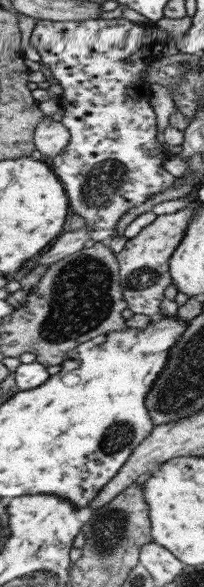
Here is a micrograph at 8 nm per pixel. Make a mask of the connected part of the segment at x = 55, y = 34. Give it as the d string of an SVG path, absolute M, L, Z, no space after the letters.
M123 17L114 19L95 18L85 21L36 20L32 36L30 37L30 43L40 55L40 62L48 66L47 69L51 72L51 75L59 82L60 98L58 99L58 103L62 106L63 110L60 122L67 128L70 135L69 142L64 147L64 151L52 161L53 173L59 178L59 182L65 191L69 213L75 212L75 214L85 220L85 227L88 227L89 230L89 239L92 239L94 242L105 243L109 240L115 234L114 228L117 220L129 208L139 206L151 195L163 192L174 181L174 178L167 171L164 171L161 166L161 162L165 160L165 150L156 141L155 114L153 114L153 110L151 110L148 102L150 98L149 84L146 85L146 82L141 78L147 65L151 64L151 61L155 61L155 59L161 57L161 49L165 49L167 41L145 41L145 45L141 45L143 29L144 27L138 25L138 23L130 22Z

